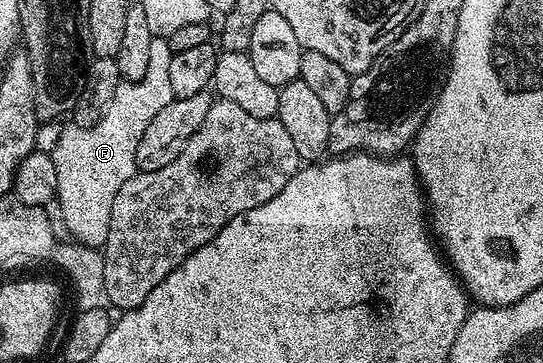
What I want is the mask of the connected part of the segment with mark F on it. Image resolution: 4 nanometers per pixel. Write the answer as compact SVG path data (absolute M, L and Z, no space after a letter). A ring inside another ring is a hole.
M152 37L149 44L149 68L136 82L120 81L109 108L93 124L93 128L77 128L73 124L59 134L55 147L49 150L57 168L55 198L60 204L68 235L76 243L101 248L109 240L109 220L113 212L113 196L137 173L137 144L149 128L149 120L176 97L169 85L169 60L172 53L167 39Z

